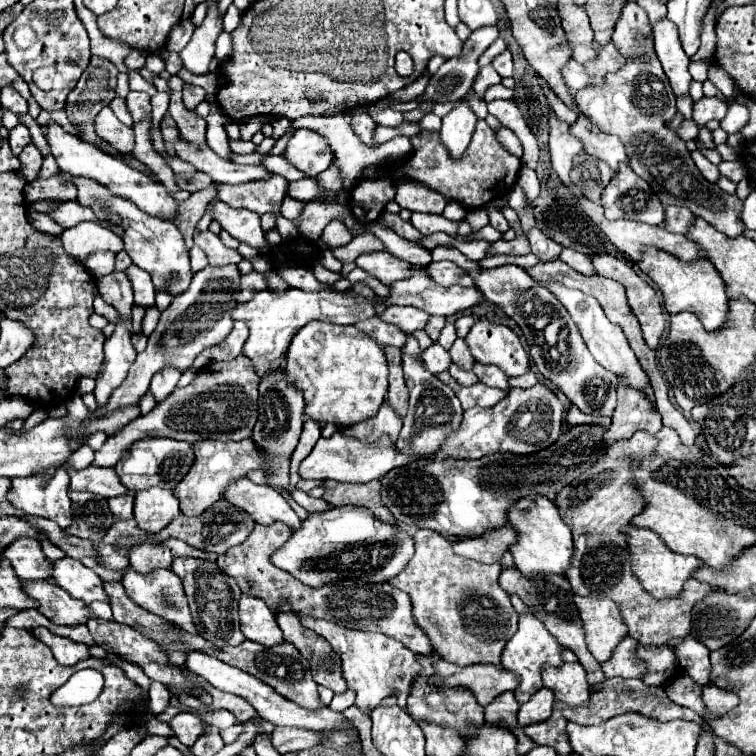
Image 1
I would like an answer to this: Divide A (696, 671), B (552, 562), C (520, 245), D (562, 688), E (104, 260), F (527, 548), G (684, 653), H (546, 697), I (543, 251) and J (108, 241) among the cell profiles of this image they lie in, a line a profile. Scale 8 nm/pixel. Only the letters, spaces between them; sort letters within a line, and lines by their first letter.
A G
B F
C
D
E
H
I
J

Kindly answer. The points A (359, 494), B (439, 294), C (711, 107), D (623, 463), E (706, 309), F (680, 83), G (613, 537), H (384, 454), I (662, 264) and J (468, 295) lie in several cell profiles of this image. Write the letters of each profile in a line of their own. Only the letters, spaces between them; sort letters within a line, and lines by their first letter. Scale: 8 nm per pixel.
A
B J
C
D G
E I
F
H

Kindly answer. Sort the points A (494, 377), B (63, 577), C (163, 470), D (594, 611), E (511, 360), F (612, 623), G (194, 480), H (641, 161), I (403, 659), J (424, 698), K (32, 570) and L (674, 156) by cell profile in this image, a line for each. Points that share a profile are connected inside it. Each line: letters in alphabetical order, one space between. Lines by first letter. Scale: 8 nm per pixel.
A
B
C
D F
E
G
H L
I
J
K

